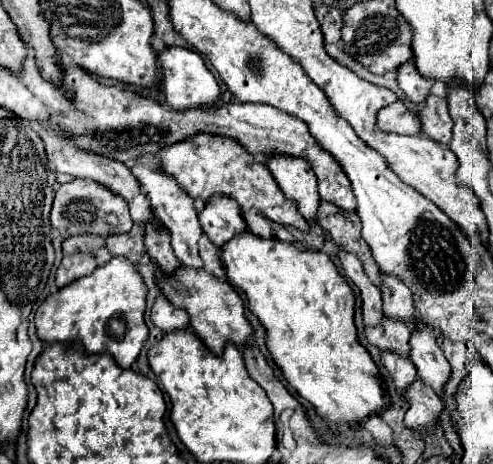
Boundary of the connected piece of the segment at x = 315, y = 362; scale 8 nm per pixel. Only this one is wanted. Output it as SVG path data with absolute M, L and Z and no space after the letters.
M216 194L206 202L204 210L198 212L198 220L202 230L214 242L214 246L222 246L226 242L220 248L226 280L234 288L240 288L246 294L250 312L266 326L268 332L266 344L274 362L282 370L288 384L316 408L316 412L326 420L326 424L348 426L352 422L360 422L362 418L384 410L388 406L388 396L382 390L378 368L372 362L368 350L358 342L356 336L356 326L354 326L356 296L348 286L348 282L336 270L332 258L318 250L302 250L296 244L288 244L278 238L260 238L252 234L250 230L246 230L248 226L240 214L238 204L234 204L232 198L222 194Z

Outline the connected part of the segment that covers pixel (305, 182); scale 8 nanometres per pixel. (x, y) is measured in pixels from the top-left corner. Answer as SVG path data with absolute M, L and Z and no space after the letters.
M274 156L268 168L276 184L280 186L284 198L296 202L298 212L306 220L316 222L320 196L318 196L318 184L314 180L314 172L310 172L306 160L290 160L288 156Z

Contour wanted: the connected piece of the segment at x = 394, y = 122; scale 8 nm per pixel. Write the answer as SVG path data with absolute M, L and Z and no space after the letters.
M402 102L388 104L376 116L376 126L380 132L394 132L394 134L418 134L420 124L416 112L408 112Z

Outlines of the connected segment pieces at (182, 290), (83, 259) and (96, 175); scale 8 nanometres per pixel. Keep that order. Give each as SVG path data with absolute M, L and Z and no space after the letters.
M180 266L174 276L160 274L158 284L174 306L188 312L192 330L210 348L212 354L222 356L226 344L236 344L242 350L254 336L254 330L244 316L244 302L226 280L214 278L206 270L188 270Z
M76 252L76 254L68 254L62 258L62 264L56 272L56 284L62 288L82 276L88 276L94 272L94 268L98 266L94 254L90 252Z
M40 128L38 134L40 134L40 138L46 144L46 156L48 156L50 164L54 166L54 170L64 172L64 174L72 174L76 178L90 178L90 180L94 180L94 182L110 188L112 192L116 192L116 194L120 194L120 196L126 198L126 202L130 206L130 216L132 216L132 220L136 224L154 224L154 226L160 226L160 222L152 214L152 208L150 208L150 202L148 202L146 194L138 188L138 180L134 180L134 174L130 172L130 168L126 164L114 162L114 160L106 160L102 156L90 156L90 152L80 152L78 148L74 148L74 144L60 140L58 130Z

